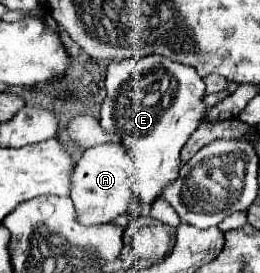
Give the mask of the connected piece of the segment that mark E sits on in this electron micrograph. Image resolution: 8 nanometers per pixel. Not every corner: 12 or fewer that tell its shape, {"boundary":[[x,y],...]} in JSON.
{"boundary":[[109,63],[101,127],[149,205],[207,111],[191,65]]}

